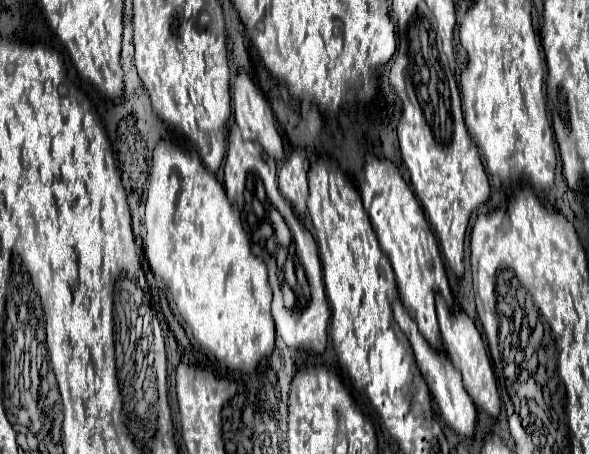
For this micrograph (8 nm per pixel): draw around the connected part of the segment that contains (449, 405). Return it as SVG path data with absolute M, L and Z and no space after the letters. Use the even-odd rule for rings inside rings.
M395 296L391 308L393 308L395 322L397 322L399 328L405 332L405 336L409 338L409 342L411 342L411 346L413 346L413 352L415 352L415 358L417 358L417 364L419 364L419 370L421 370L423 378L425 378L427 384L429 384L431 396L433 396L433 400L437 402L443 420L445 420L447 426L453 428L457 434L461 434L461 436L473 436L473 432L475 432L475 422L477 422L477 410L475 410L475 404L473 404L471 396L467 394L467 390L465 390L465 386L463 386L463 378L461 378L459 370L451 364L451 360L447 358L447 354L445 354L443 350L431 348L429 342L419 334L413 318L411 318L411 316L407 314L407 310L403 308L403 302L401 302L399 296Z

